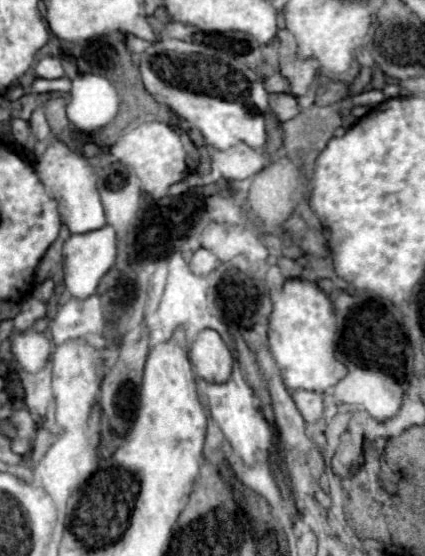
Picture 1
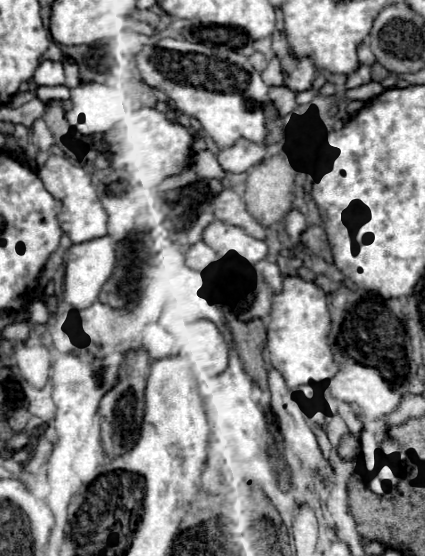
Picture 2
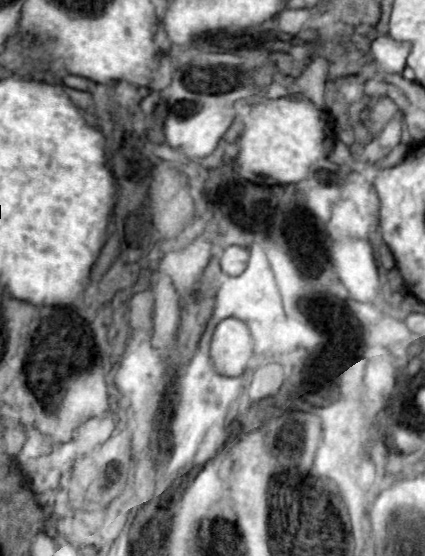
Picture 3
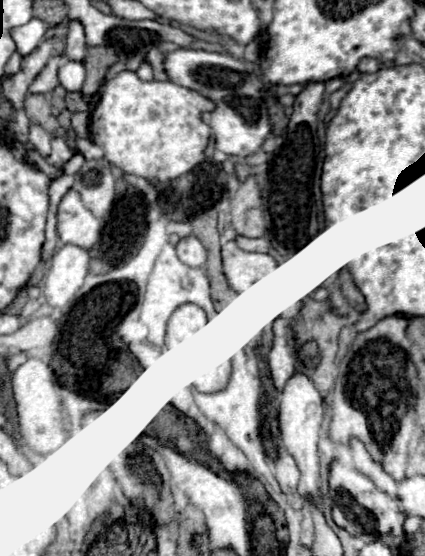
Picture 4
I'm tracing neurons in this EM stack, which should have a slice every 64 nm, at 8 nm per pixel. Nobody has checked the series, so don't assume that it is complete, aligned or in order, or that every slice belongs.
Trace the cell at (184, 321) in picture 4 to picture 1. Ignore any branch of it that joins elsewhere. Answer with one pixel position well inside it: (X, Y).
(214, 362)

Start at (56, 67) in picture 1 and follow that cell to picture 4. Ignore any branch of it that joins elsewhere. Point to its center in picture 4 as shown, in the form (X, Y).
(28, 38)

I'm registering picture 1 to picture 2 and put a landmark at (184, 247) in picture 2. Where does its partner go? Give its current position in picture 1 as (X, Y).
(187, 254)

